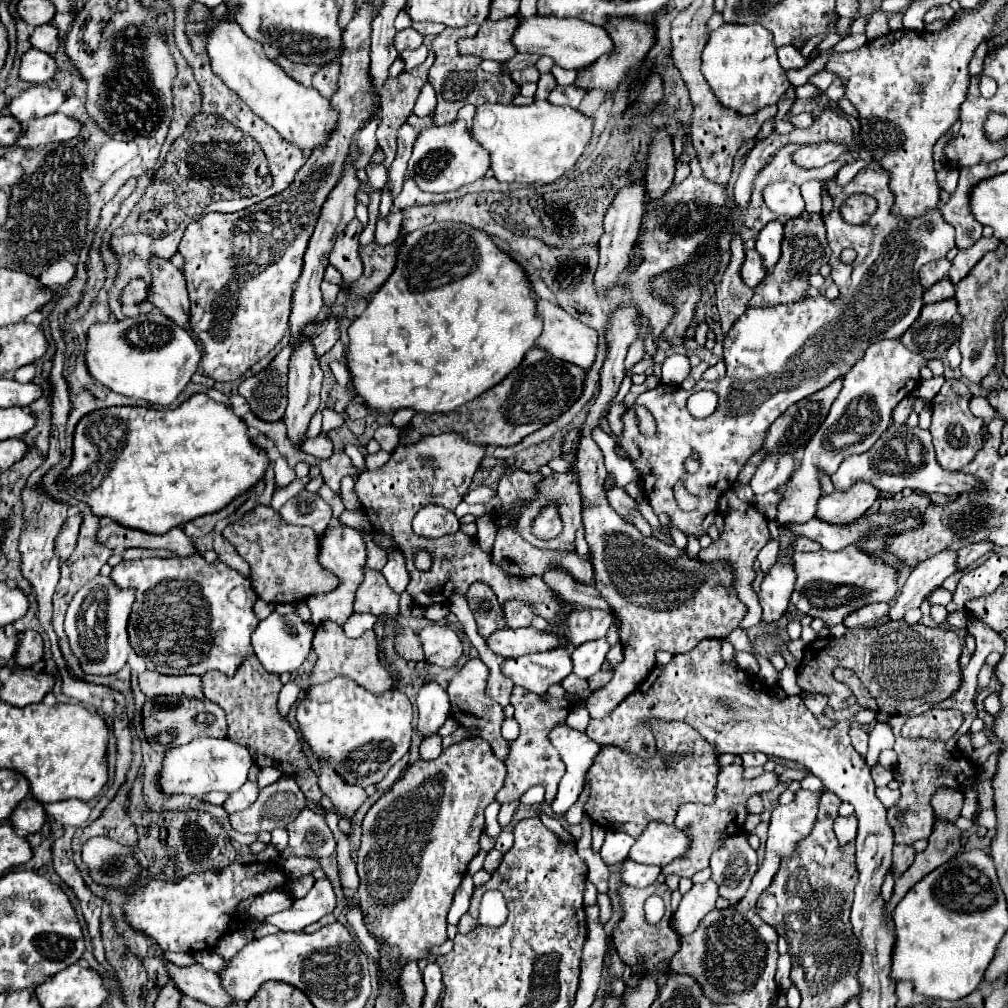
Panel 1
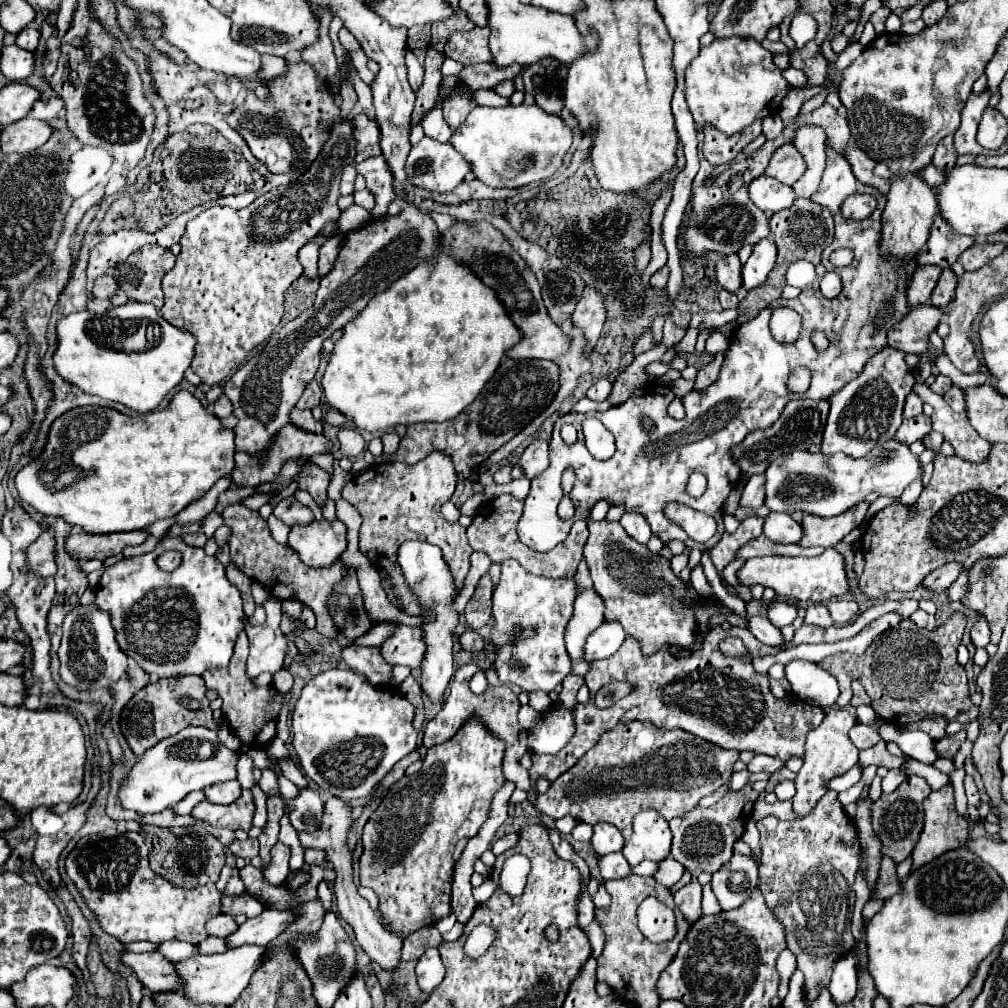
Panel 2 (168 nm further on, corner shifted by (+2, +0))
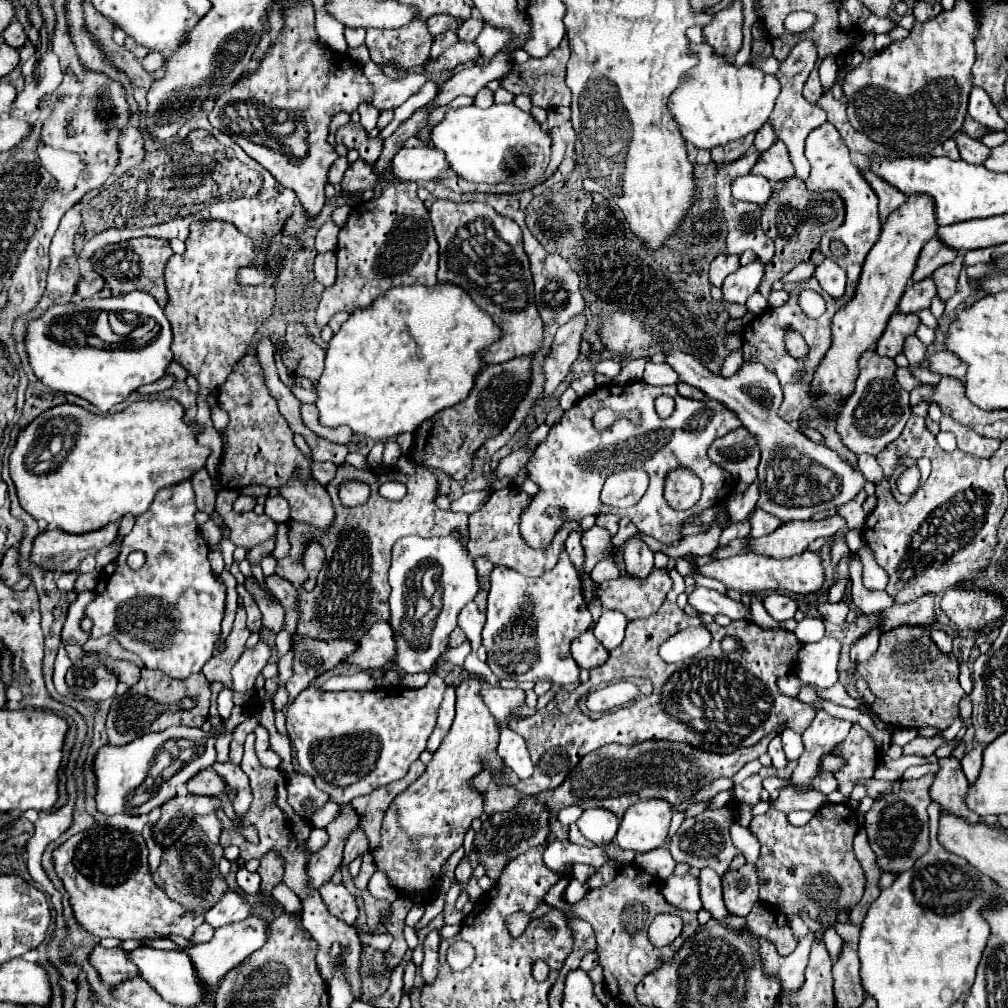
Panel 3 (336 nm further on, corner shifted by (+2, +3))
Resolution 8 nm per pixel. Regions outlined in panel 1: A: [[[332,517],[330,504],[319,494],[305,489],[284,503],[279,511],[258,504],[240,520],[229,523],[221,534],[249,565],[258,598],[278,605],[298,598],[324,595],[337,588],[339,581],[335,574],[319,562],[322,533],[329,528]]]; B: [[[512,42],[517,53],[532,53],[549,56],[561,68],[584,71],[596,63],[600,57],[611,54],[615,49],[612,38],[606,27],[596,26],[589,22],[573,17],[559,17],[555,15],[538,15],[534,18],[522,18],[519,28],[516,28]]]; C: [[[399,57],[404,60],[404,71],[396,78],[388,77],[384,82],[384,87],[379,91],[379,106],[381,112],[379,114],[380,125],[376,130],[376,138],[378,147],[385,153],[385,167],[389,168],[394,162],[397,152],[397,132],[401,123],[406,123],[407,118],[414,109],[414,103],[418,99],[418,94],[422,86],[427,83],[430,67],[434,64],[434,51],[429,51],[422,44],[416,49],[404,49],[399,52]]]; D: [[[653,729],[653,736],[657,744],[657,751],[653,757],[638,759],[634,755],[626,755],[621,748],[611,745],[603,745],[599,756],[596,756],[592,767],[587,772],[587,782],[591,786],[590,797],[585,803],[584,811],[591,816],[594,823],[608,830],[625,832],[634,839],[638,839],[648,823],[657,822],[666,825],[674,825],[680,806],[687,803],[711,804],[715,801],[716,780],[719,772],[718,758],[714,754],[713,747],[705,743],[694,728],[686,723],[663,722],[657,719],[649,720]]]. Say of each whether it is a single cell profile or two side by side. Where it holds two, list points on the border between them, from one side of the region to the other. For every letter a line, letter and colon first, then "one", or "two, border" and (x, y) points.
A: two, border (279, 511), (279, 514), (287, 523), (306, 525), (321, 533)
B: one
C: two, border (430, 51), (418, 65), (408, 71), (404, 70)
D: one

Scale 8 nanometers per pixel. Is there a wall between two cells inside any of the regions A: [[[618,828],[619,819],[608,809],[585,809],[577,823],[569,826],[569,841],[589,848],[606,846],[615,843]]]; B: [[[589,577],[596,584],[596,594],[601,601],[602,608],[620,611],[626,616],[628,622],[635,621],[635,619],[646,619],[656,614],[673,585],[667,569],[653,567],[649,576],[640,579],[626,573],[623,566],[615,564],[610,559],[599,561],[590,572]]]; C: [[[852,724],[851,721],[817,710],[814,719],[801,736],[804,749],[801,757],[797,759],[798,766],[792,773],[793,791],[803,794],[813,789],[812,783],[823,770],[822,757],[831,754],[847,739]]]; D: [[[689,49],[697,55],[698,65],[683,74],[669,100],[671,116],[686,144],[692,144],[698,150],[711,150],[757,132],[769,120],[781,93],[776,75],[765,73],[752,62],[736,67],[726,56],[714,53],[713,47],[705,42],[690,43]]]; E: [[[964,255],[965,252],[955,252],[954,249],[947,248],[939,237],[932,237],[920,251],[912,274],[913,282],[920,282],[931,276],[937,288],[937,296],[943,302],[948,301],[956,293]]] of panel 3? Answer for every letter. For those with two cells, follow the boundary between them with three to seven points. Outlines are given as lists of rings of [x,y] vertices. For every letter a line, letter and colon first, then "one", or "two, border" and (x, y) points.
A: two, border (576, 824), (579, 831), (594, 846)
B: two, border (622, 568), (616, 578), (602, 580), (596, 585)
C: one
D: one
E: two, border (959, 252), (953, 260), (943, 264), (931, 276)

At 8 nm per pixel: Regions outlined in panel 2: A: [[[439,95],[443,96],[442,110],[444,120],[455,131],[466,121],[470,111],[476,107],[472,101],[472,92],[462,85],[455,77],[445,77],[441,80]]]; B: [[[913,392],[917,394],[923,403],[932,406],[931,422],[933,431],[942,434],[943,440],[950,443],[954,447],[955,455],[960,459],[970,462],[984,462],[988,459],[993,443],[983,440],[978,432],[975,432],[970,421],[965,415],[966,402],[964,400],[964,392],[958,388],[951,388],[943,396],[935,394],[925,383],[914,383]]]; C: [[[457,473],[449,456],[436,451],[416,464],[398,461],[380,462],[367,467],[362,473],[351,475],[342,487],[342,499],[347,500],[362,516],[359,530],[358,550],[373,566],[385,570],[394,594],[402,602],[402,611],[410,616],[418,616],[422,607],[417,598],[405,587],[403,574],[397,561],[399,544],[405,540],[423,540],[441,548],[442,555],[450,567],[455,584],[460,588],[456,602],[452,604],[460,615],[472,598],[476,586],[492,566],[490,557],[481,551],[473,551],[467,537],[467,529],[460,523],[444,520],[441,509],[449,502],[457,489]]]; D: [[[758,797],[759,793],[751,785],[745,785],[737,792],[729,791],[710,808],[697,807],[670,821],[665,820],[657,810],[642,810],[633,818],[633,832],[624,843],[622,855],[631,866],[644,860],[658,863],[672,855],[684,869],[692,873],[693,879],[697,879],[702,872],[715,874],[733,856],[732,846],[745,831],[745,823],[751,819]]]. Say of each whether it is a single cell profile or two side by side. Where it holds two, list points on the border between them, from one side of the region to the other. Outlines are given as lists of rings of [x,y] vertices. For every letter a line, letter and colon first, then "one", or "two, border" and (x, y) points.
A: one
B: two, border (942, 396), (956, 412), (963, 413)
C: two, border (473, 551), (469, 556), (470, 564), (461, 588)
D: two, border (669, 821), (668, 826), (672, 836), (670, 854)

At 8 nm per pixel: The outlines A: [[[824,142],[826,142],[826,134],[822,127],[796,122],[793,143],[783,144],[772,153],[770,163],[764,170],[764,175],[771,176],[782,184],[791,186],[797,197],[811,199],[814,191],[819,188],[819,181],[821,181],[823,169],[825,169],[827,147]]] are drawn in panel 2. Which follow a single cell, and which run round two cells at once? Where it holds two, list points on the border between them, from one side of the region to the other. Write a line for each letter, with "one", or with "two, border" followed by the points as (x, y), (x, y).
A: two, border (793, 143), (801, 156), (804, 169), (792, 186)

